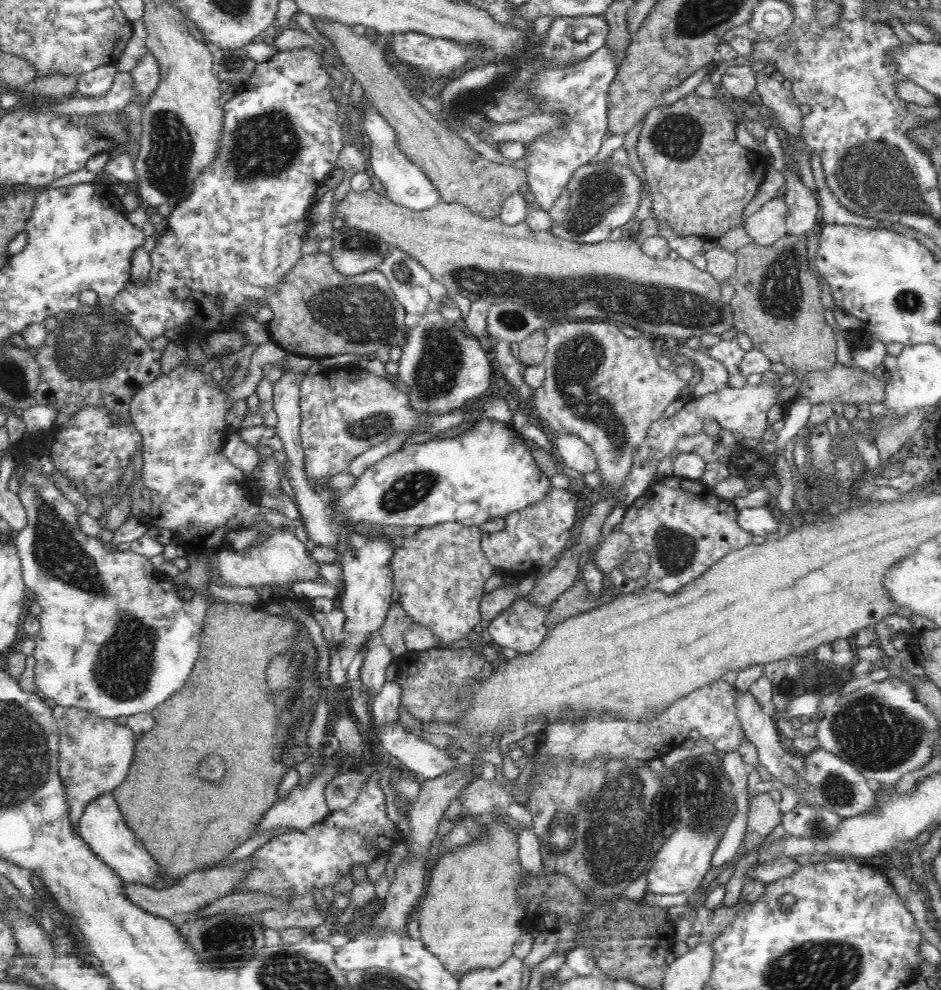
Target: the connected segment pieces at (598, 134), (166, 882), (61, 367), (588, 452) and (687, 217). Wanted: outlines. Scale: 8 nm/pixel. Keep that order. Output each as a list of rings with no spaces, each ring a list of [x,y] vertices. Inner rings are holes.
[[[604,46],[575,65],[547,70],[533,76],[531,90],[541,100],[537,112],[561,110],[566,116],[562,128],[526,146],[525,162],[528,163],[526,186],[533,192],[535,207],[548,214],[554,208],[559,196],[564,194],[566,184],[576,168],[588,164],[598,154],[607,137],[610,124],[608,99],[611,84],[618,74],[617,70],[617,48]]]
[[[106,792],[86,806],[80,820],[80,837],[96,853],[96,856],[107,866],[110,866],[125,883],[140,884],[154,887],[154,889],[167,889],[184,882],[184,879],[172,879],[172,877],[162,873],[160,865],[152,858],[150,852],[142,846],[142,842],[134,836],[134,832],[126,826],[113,793]]]
[[[110,304],[104,307],[92,307],[88,312],[68,314],[65,320],[56,320],[56,324],[52,324],[52,332],[48,332],[44,346],[34,351],[42,376],[36,392],[36,402],[42,406],[52,406],[56,411],[56,417],[49,430],[50,434],[69,427],[73,416],[86,407],[104,409],[110,421],[132,423],[130,409],[134,396],[140,390],[148,388],[152,382],[156,382],[161,375],[163,354],[152,350],[150,345],[129,324],[129,320],[112,309]]]
[[[558,435],[553,450],[562,464],[578,473],[598,472],[600,465],[593,448],[576,435]]]
[[[695,92],[673,104],[658,106],[645,116],[635,151],[651,188],[651,216],[666,221],[675,233],[718,240],[732,226],[744,221],[742,211],[764,181],[769,158],[738,143],[734,120],[739,116],[737,109],[730,111],[716,97],[704,98]]]

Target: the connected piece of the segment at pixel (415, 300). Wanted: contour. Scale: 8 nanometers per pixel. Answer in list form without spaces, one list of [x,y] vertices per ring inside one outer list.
[[[390,245],[378,270],[385,275],[392,292],[406,309],[406,327],[416,328],[430,304],[428,288],[433,276],[410,254]]]

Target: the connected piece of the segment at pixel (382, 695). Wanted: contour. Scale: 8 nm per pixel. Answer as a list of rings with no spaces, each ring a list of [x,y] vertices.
[[[386,680],[381,691],[369,706],[372,728],[378,728],[382,722],[396,722],[398,707],[401,705],[402,687],[397,680]]]

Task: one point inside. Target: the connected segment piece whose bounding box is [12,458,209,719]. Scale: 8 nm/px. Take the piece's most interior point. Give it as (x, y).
(115, 639)

